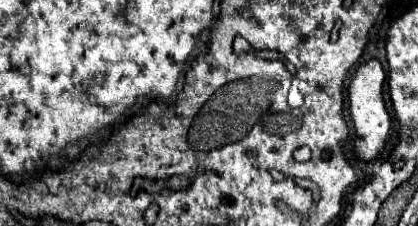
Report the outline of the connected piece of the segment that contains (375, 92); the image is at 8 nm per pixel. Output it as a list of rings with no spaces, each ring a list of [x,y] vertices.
[[[367,60],[361,64],[355,72],[355,76],[349,82],[349,112],[355,128],[355,138],[353,138],[353,154],[359,160],[373,160],[385,146],[385,140],[391,132],[391,118],[387,114],[385,102],[383,102],[383,82],[385,82],[385,72],[379,64],[379,60]]]

